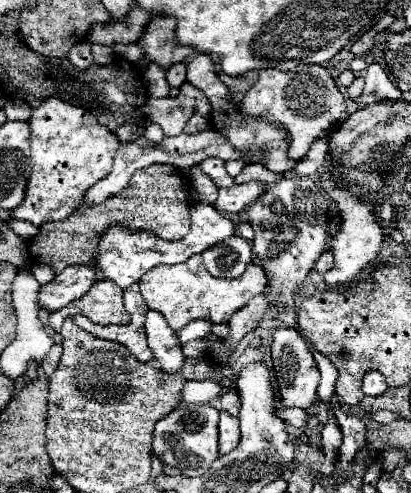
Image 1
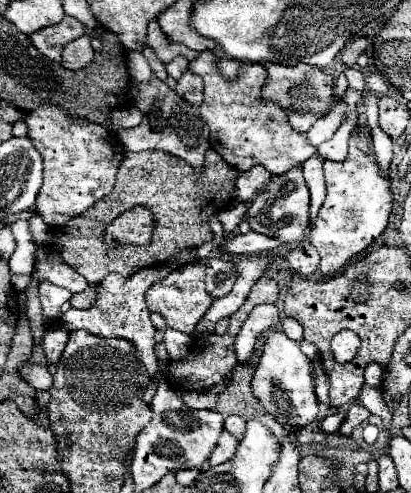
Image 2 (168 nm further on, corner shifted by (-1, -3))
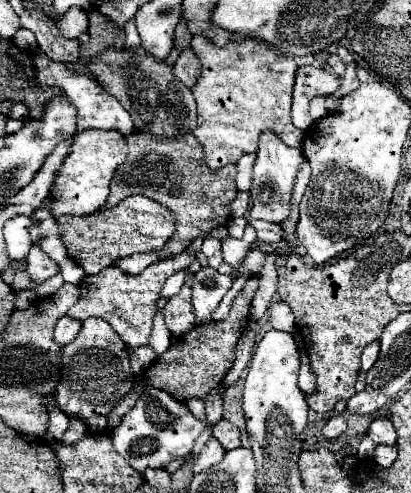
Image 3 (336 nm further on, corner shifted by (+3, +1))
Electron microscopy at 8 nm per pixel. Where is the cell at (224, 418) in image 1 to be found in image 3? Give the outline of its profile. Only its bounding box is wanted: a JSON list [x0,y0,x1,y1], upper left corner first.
[191,438,225,474]

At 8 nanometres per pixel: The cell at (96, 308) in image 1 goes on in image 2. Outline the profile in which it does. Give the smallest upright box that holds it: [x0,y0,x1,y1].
[69,286,97,308]

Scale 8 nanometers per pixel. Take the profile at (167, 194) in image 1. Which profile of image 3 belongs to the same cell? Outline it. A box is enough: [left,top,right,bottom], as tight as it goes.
[101,132,237,274]

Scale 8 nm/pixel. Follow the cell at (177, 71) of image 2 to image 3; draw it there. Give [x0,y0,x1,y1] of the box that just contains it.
[175,16,193,50]

